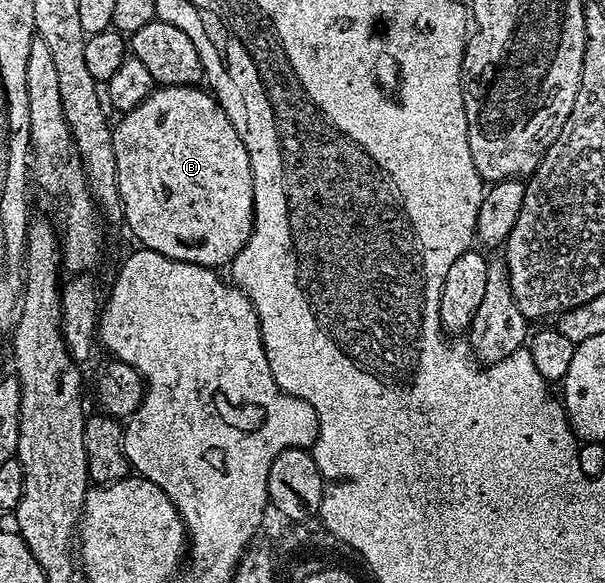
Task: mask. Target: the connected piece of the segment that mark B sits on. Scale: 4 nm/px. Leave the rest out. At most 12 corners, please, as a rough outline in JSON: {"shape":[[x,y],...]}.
{"shape":[[157,86],[115,120],[124,223],[224,269],[250,153],[216,96]]}

